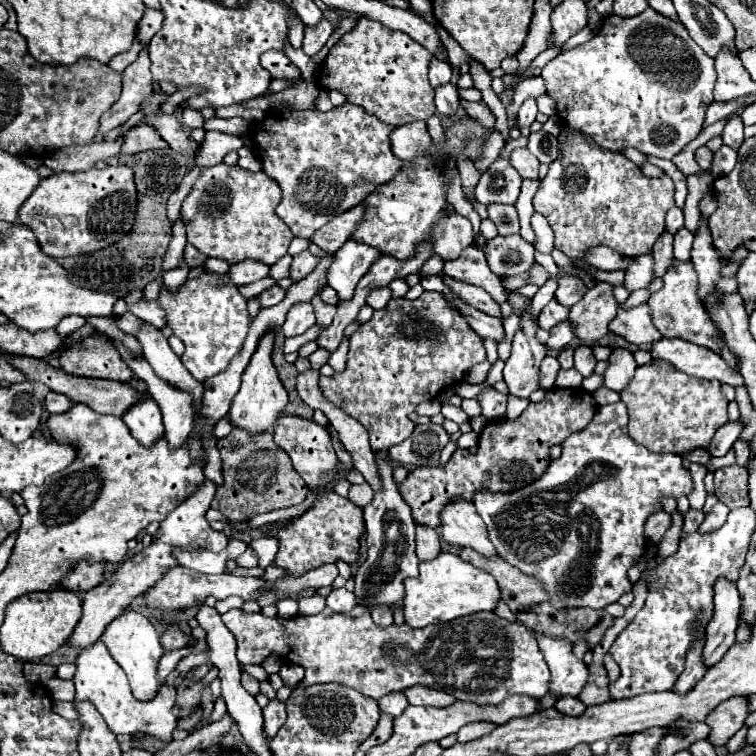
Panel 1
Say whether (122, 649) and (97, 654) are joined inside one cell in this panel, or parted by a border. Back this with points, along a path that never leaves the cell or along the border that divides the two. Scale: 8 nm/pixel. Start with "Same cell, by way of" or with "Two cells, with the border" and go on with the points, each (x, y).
Two cells, with the border (101, 639), (101, 642), (105, 644), (107, 650), (111, 653), (113, 660), (121, 666), (122, 671), (125, 671), (135, 700), (141, 701)

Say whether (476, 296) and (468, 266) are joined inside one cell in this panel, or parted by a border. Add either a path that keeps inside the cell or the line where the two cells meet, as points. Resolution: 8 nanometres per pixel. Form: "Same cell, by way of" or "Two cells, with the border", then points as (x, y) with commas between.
Two cells, with the border (442, 275), (449, 276), (449, 278), (457, 280), (457, 282), (464, 282), (465, 284), (483, 288), (500, 305)

